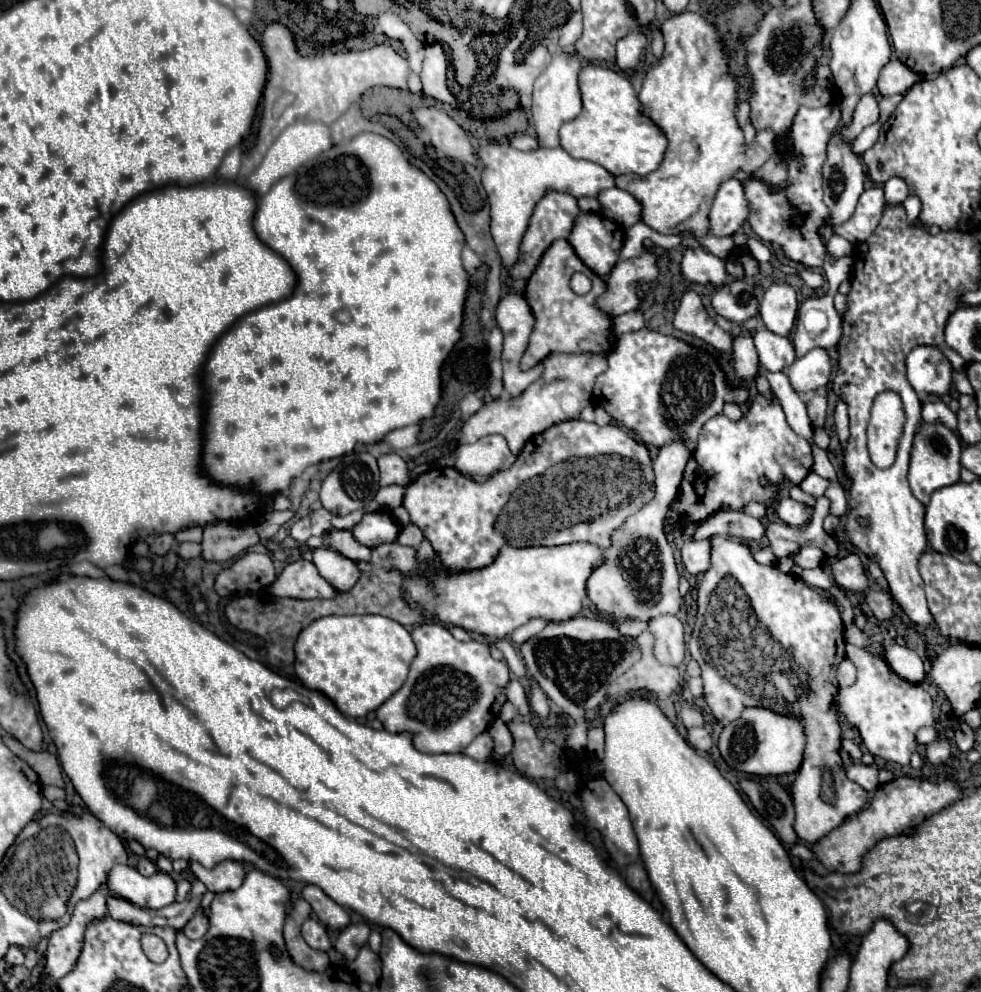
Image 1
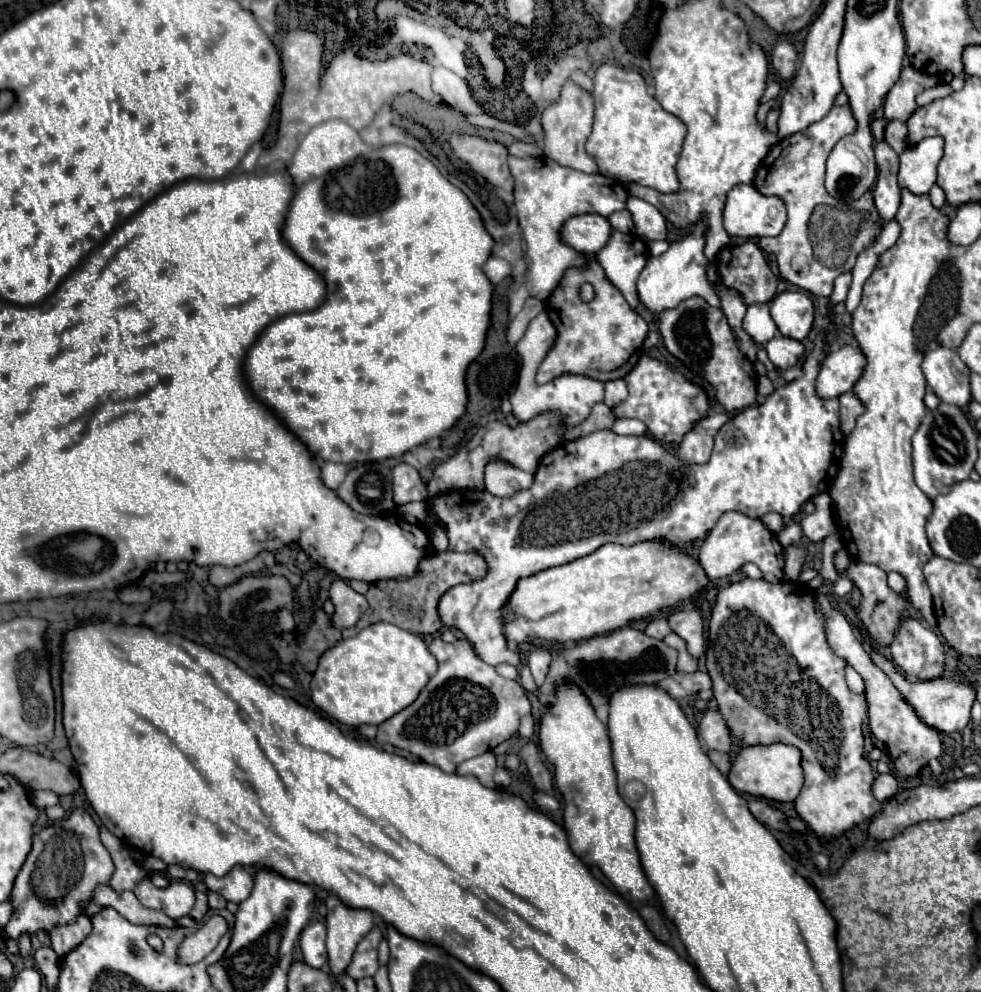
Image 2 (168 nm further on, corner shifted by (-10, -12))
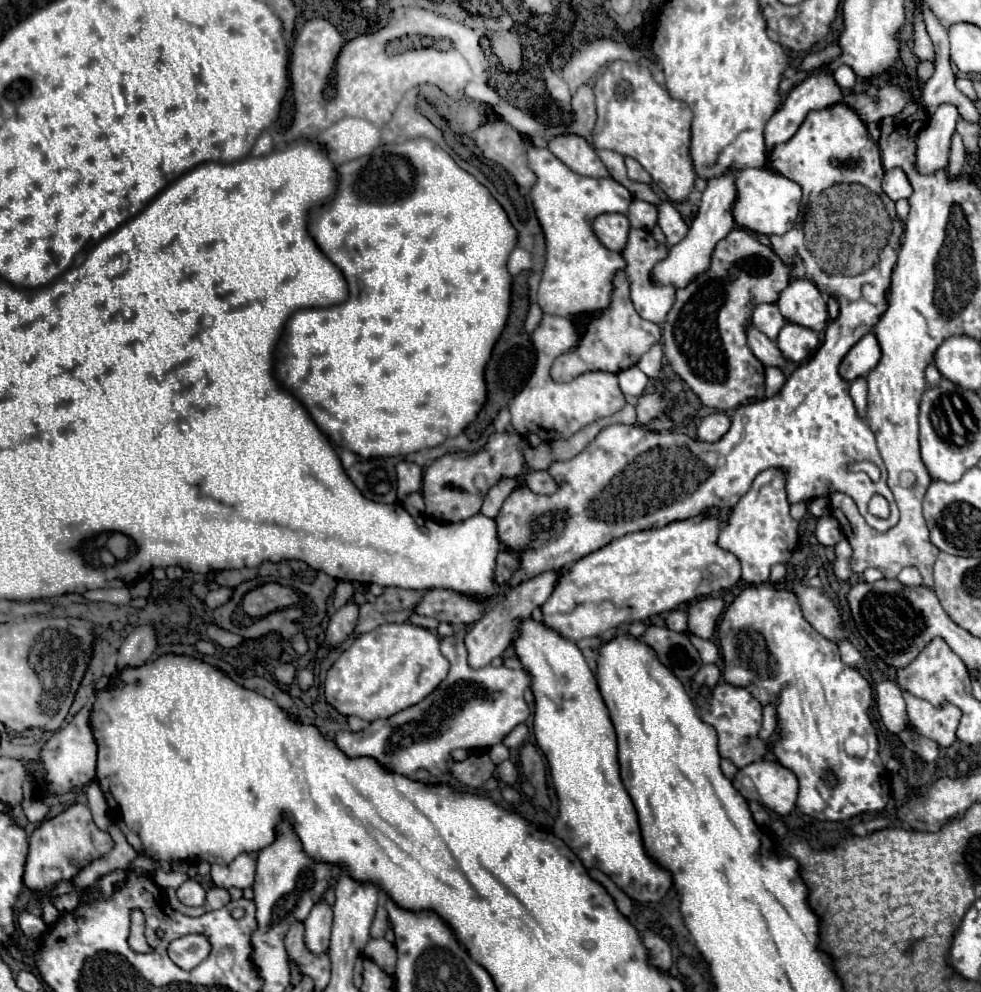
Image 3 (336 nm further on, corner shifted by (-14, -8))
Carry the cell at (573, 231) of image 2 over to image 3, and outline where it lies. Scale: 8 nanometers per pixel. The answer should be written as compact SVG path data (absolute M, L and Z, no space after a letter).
M602 214L594 220L594 232L608 250L622 252L628 242L630 220L624 214Z

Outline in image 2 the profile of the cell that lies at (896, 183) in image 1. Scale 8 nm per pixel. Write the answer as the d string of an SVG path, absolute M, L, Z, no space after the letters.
M926 138L900 154L898 186L924 196L936 184L936 166L942 158L942 138Z

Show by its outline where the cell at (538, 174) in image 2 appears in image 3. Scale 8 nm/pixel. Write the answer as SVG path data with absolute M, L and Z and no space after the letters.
M532 146L528 160L538 176L532 202L546 236L546 266L538 288L538 304L546 314L568 320L578 314L600 314L610 306L612 280L618 270L624 270L626 262L622 254L604 248L594 236L592 222L600 214L628 212L632 194L612 178L590 178L572 172L548 148Z

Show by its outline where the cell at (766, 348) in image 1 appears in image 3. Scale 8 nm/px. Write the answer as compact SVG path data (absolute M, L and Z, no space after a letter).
M786 322L786 326L780 330L778 334L778 348L782 350L784 358L792 360L792 362L802 362L806 358L810 358L818 346L820 346L820 336L818 332L794 324L794 322Z

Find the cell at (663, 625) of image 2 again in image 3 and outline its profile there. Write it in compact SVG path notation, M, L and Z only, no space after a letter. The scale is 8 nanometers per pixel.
M672 610L666 618L666 626L674 632L686 632L688 630L688 614L686 610Z

